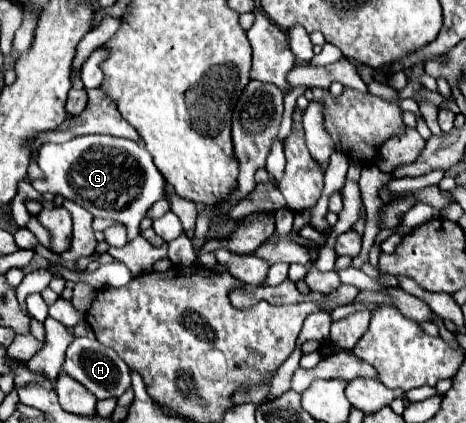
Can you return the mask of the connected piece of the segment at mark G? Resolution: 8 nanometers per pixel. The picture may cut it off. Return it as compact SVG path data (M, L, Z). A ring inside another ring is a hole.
M76 136L64 144L44 144L38 152L38 166L42 168L46 178L34 180L32 186L40 194L44 194L44 192L60 194L68 200L74 200L76 204L86 208L96 218L110 218L110 220L124 224L128 228L130 240L134 240L138 236L138 224L144 218L144 214L150 210L150 206L154 202L158 202L160 198L164 198L166 180L154 166L150 152L134 140L114 138L114 136Z

